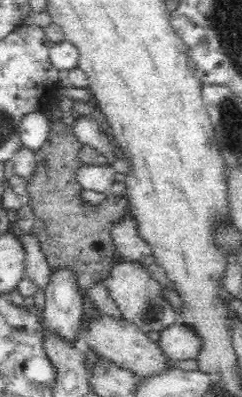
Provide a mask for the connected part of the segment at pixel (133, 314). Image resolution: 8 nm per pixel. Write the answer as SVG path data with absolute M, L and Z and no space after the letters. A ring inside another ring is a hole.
M118 261L105 277L104 282L121 317L136 324L143 332L162 331L174 321L175 313L170 307L170 302L160 294L162 286L147 274L144 266Z

